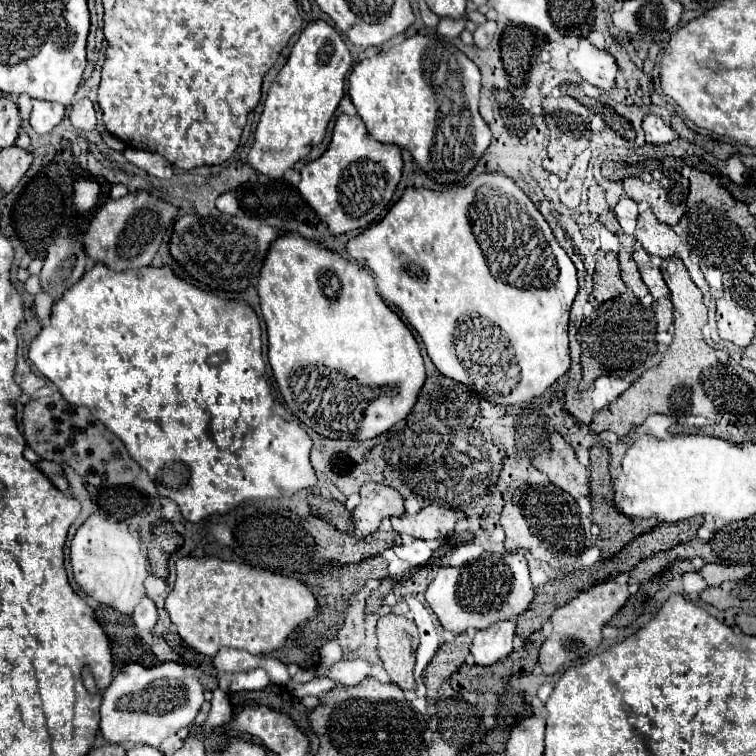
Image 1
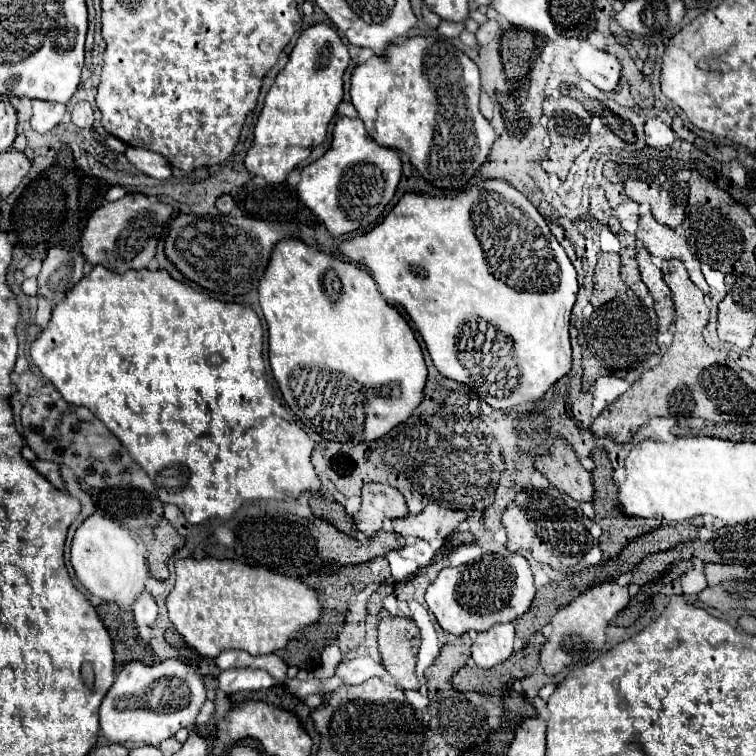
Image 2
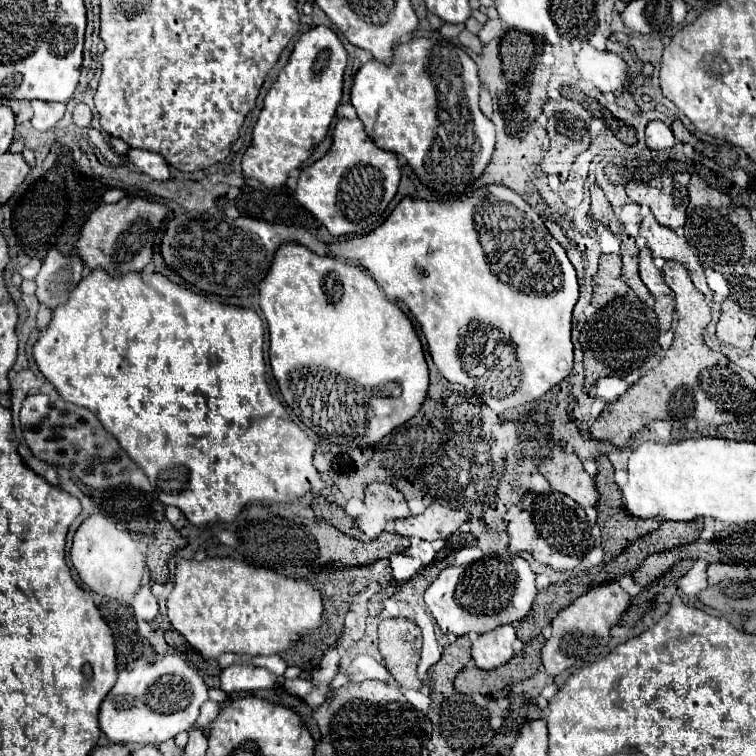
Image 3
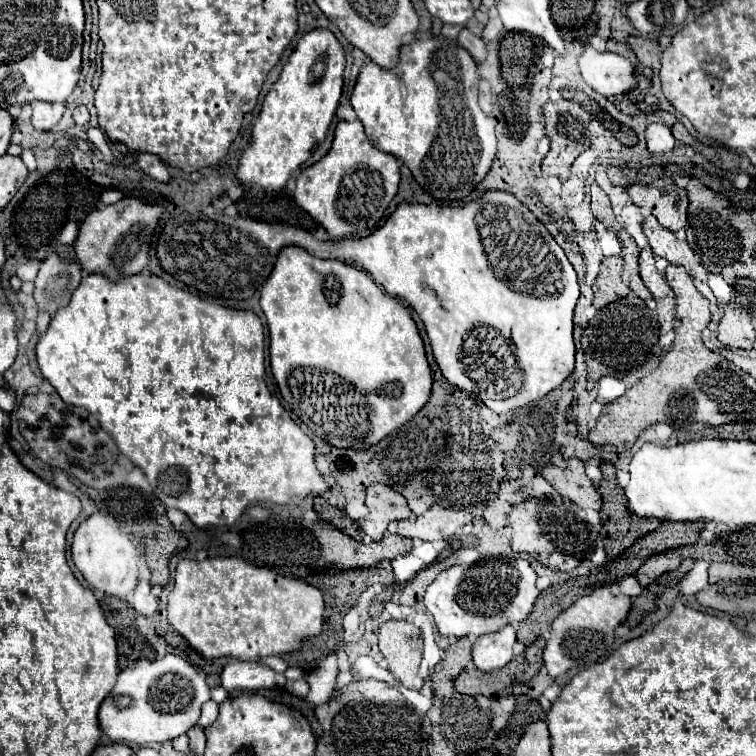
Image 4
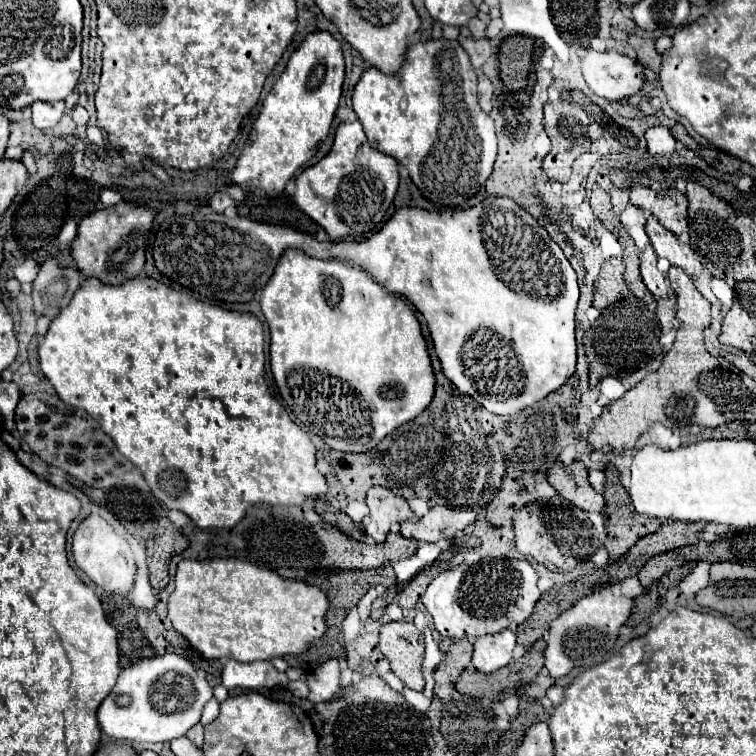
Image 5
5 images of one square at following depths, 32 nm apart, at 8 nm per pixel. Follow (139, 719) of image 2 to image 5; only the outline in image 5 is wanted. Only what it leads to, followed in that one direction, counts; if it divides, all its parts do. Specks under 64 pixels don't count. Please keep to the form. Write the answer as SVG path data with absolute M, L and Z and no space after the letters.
M164 654L144 658L124 668L112 692L98 708L98 724L102 732L114 740L128 740L134 744L170 742L184 736L200 722L204 704L212 698L210 684L200 678L190 660L180 654Z

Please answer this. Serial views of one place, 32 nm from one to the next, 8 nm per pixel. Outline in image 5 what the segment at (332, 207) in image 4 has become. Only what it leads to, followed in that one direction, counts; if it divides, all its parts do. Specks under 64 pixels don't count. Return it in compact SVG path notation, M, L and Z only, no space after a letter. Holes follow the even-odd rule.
M356 120L352 124L340 124L336 128L332 150L314 166L302 170L296 178L294 204L322 226L330 240L362 240L362 214L368 218L368 236L372 236L390 208L398 190L398 162L392 156L380 154L368 146L362 124ZM362 192L366 196L362 212Z

